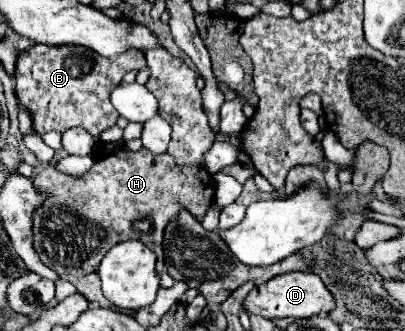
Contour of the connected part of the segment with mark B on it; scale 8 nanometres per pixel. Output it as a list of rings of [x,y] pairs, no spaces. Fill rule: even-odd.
[[[32,46],[16,60],[16,96],[32,112],[34,128],[44,134],[50,130],[64,132],[80,126],[92,136],[112,128],[120,114],[110,102],[110,92],[120,84],[128,70],[146,68],[144,52],[130,50],[122,58],[108,60],[82,46]]]

